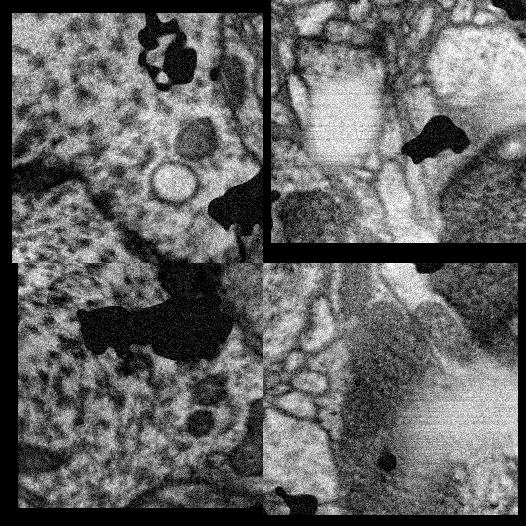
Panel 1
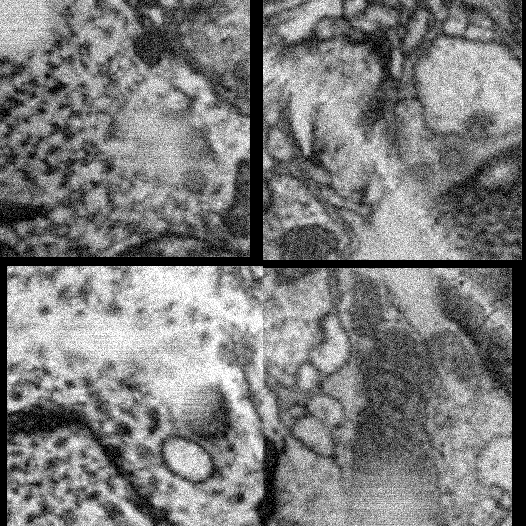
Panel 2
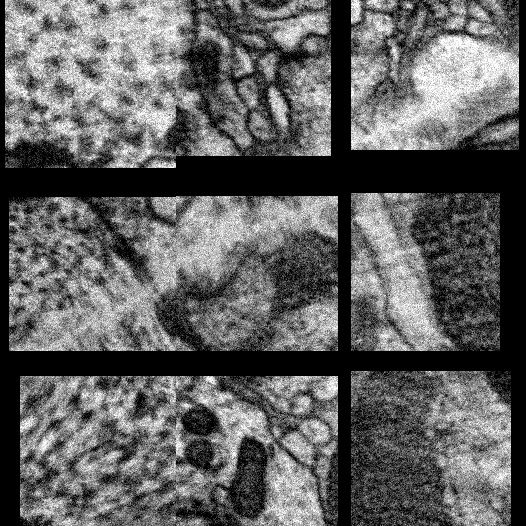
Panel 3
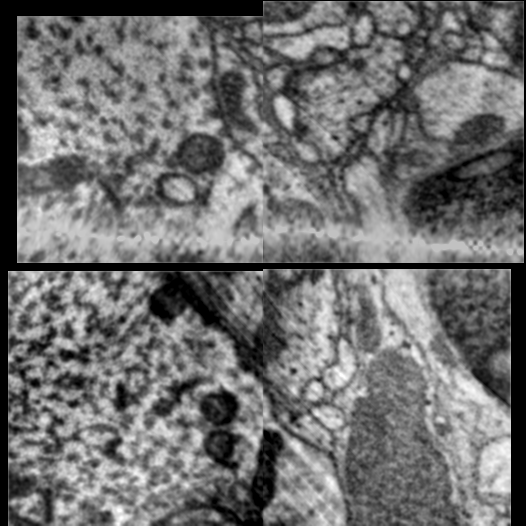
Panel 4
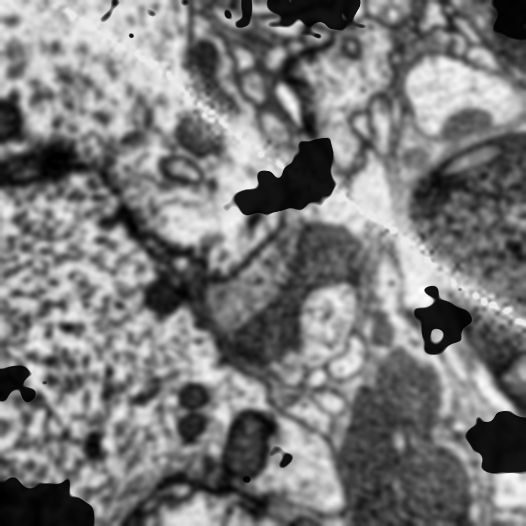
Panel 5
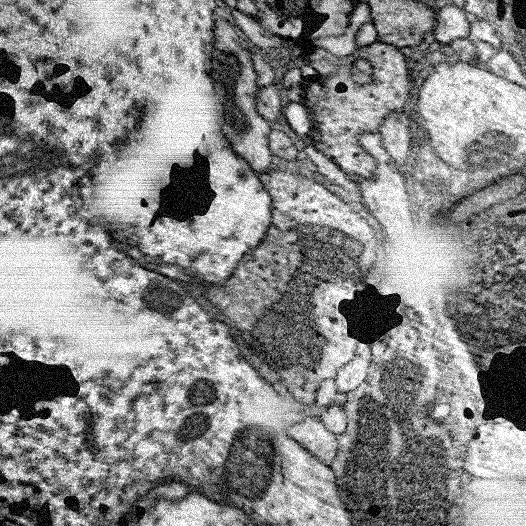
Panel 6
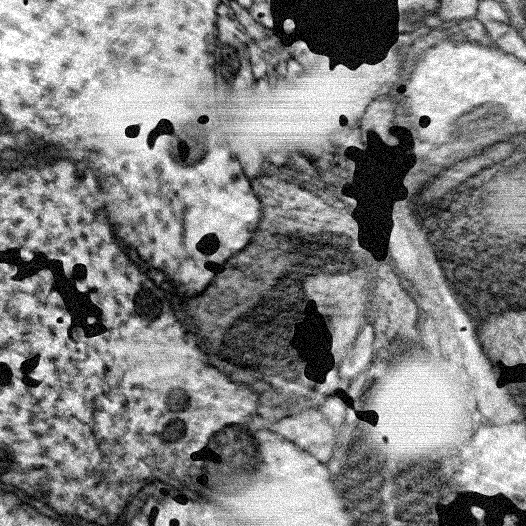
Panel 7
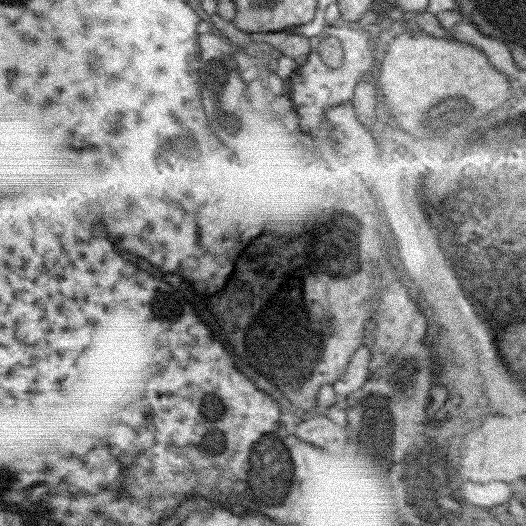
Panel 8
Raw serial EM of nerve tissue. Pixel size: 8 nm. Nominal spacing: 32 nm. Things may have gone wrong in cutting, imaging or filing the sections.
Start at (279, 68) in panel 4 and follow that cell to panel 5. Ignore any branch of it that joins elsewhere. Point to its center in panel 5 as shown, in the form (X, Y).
(277, 57)

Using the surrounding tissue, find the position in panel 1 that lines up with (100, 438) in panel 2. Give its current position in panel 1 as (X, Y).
(92, 188)

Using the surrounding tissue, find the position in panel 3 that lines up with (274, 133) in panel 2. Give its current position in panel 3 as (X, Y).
(253, 116)

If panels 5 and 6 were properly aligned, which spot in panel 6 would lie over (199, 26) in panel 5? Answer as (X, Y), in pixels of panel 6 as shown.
(223, 34)

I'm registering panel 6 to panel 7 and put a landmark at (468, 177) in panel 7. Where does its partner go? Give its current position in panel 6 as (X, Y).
(484, 210)

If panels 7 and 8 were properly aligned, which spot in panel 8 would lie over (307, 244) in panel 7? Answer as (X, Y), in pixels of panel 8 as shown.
(317, 224)

